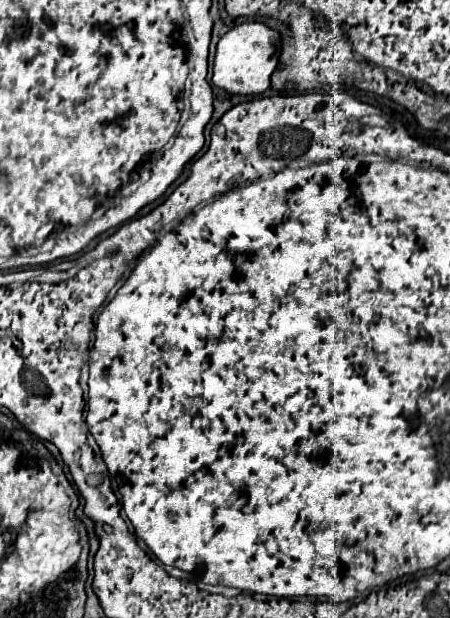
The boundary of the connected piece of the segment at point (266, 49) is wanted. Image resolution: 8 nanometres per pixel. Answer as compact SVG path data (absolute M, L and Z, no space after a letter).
M248 21L232 27L216 47L212 83L228 93L238 95L260 95L270 87L270 75L278 65L282 49L282 37L278 31L270 29L266 23Z

